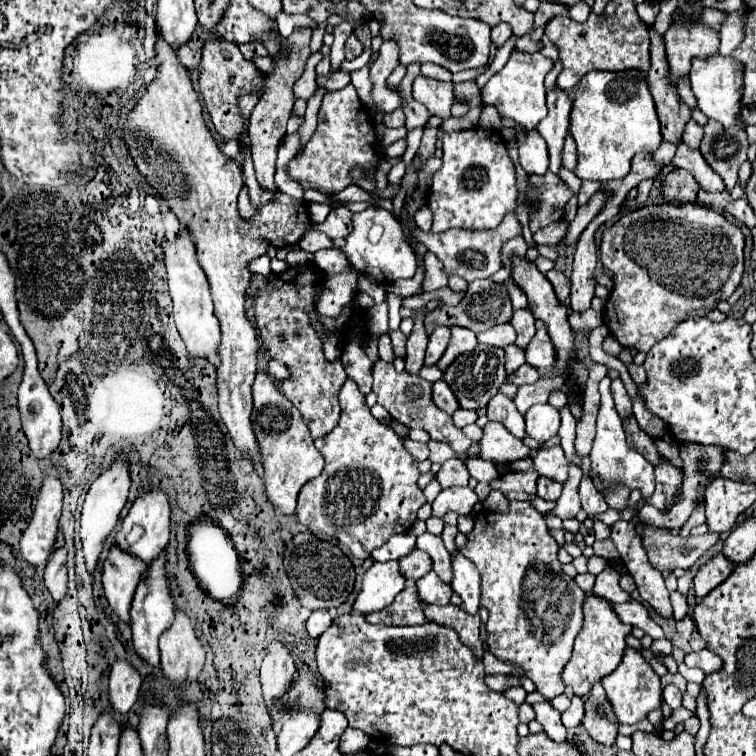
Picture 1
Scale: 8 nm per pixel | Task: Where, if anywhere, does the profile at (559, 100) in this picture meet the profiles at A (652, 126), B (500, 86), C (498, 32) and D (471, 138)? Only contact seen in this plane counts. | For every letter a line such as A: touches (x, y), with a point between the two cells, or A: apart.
A: touches (569, 115)
B: touches (546, 111)
C: apart
D: apart

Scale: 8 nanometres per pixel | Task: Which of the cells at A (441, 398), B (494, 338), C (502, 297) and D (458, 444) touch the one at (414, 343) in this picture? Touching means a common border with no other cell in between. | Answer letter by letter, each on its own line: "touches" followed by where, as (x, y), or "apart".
A: apart
B: apart
C: touches (423, 324)
D: touches (410, 373)

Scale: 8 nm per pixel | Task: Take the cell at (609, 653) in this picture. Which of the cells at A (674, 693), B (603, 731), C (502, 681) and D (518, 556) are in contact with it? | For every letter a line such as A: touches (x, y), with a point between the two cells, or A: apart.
A: apart
B: touches (591, 689)
C: apart
D: touches (572, 645)

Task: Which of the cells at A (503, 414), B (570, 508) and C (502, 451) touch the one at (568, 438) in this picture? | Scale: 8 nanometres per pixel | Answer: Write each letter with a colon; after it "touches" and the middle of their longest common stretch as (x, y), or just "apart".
A: apart
B: touches (575, 463)
C: apart

